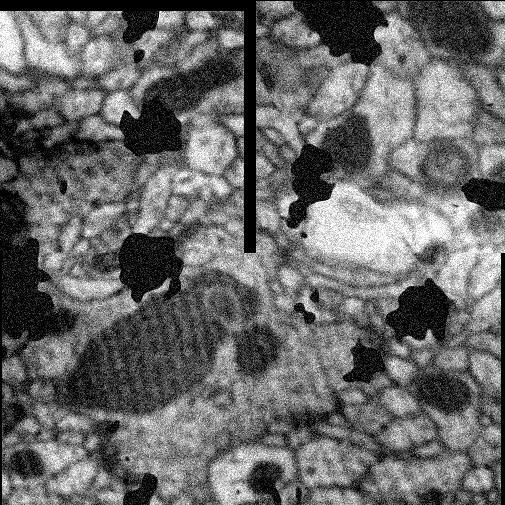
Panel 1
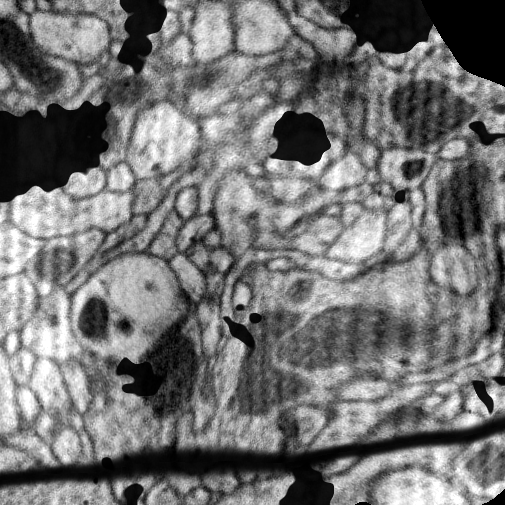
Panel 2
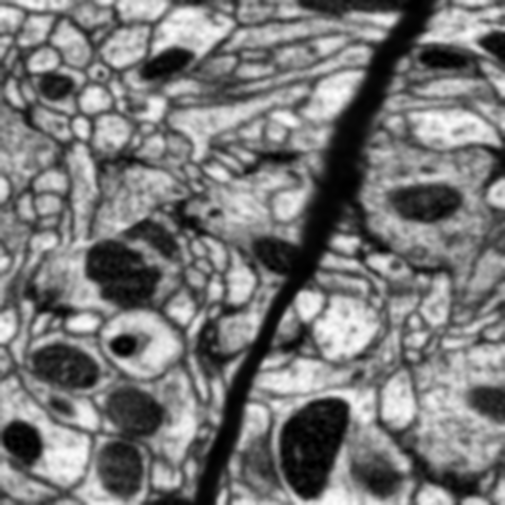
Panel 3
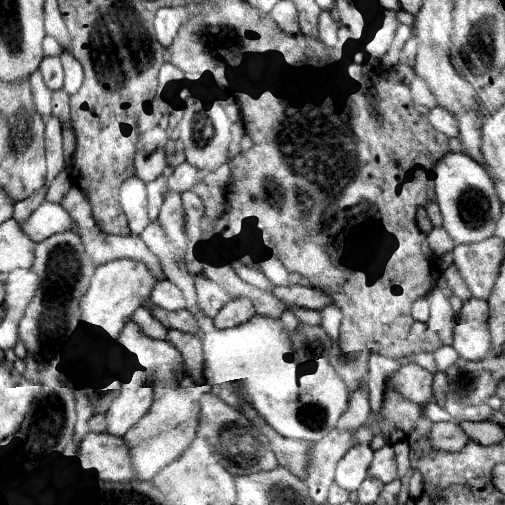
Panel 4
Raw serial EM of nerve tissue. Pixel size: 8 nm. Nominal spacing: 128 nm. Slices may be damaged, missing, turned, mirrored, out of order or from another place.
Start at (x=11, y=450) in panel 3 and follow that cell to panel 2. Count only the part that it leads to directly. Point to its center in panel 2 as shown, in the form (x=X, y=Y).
(x=0, y=254)

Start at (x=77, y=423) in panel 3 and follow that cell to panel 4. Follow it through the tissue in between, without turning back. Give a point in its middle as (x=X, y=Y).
(x=277, y=504)

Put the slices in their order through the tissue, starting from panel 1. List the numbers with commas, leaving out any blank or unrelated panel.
1, 4, 2, 3

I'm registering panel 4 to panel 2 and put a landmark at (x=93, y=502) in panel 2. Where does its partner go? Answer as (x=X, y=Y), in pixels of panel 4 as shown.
(x=481, y=453)

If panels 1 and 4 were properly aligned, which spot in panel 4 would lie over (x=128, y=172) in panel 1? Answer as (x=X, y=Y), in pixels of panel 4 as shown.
(x=116, y=197)

